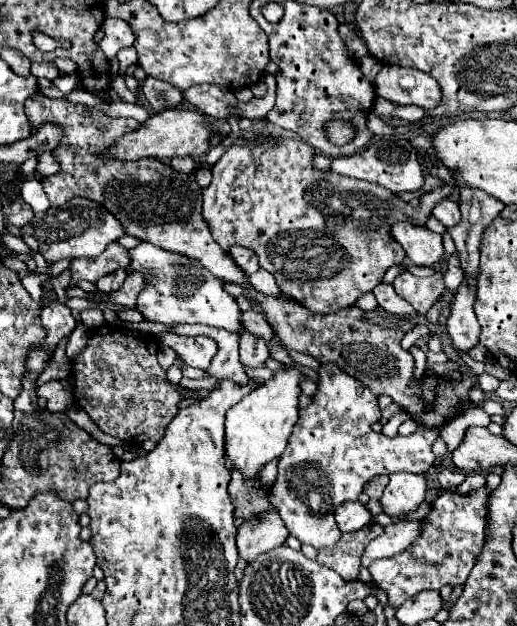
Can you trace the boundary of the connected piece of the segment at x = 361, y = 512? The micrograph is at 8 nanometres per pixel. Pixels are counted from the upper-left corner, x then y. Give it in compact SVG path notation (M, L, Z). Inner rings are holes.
M345 502L335 510L335 520L341 532L355 532L371 522L371 512L361 502Z

